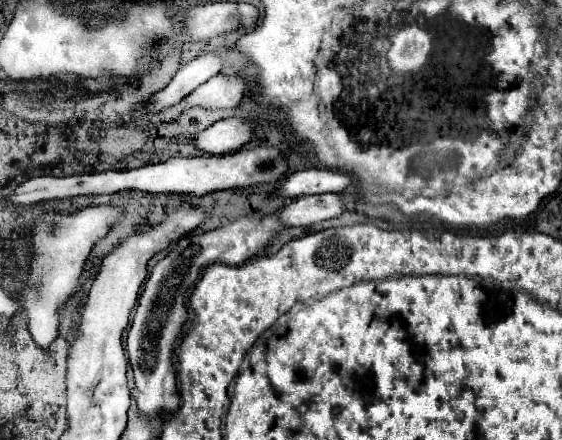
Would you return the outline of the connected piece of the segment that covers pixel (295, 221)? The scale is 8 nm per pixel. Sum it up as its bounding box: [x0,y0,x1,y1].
[277,193,343,227]

